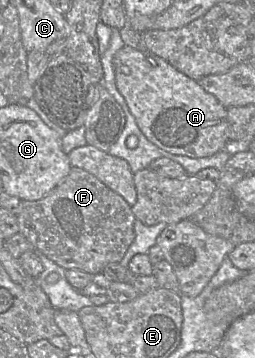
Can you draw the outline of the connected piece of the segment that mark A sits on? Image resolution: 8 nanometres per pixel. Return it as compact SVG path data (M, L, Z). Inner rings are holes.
M125 45L114 56L116 86L146 138L159 148L176 155L191 158L212 156L229 143L228 108L196 81L178 71L163 58L149 50L140 51Z

